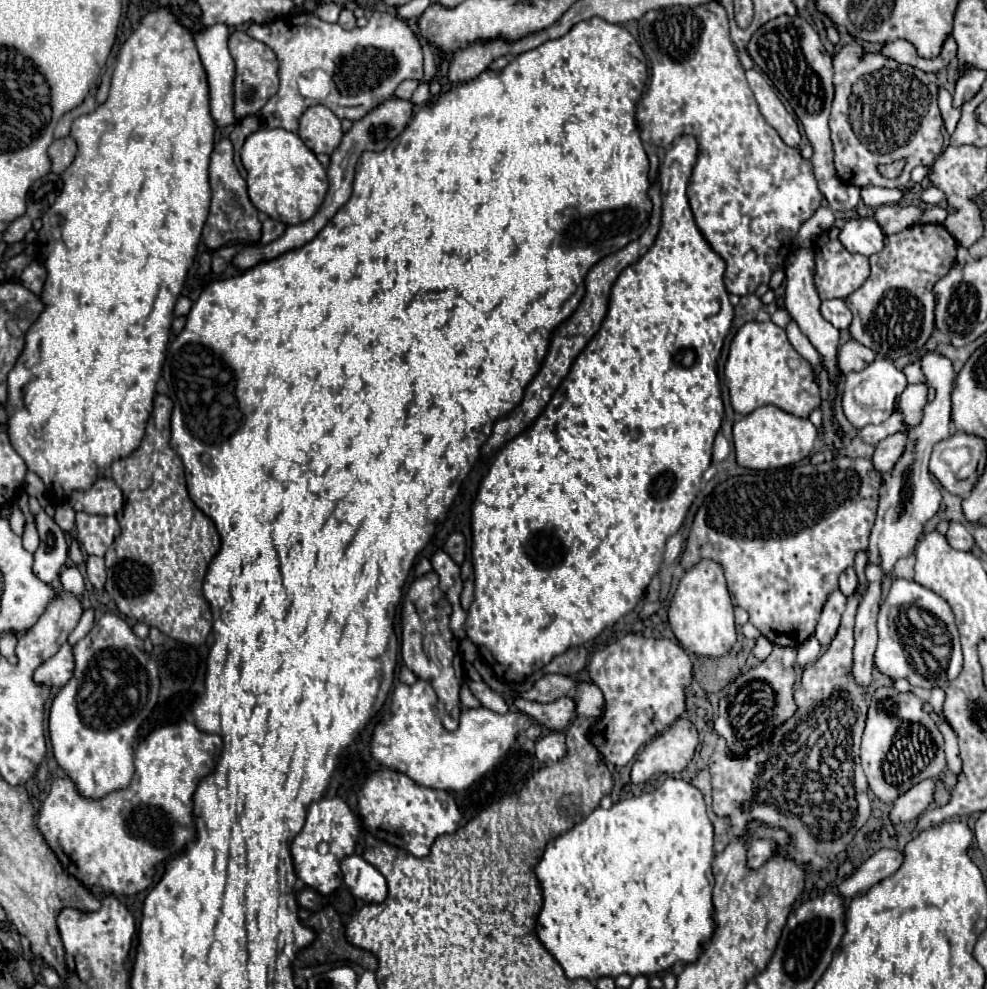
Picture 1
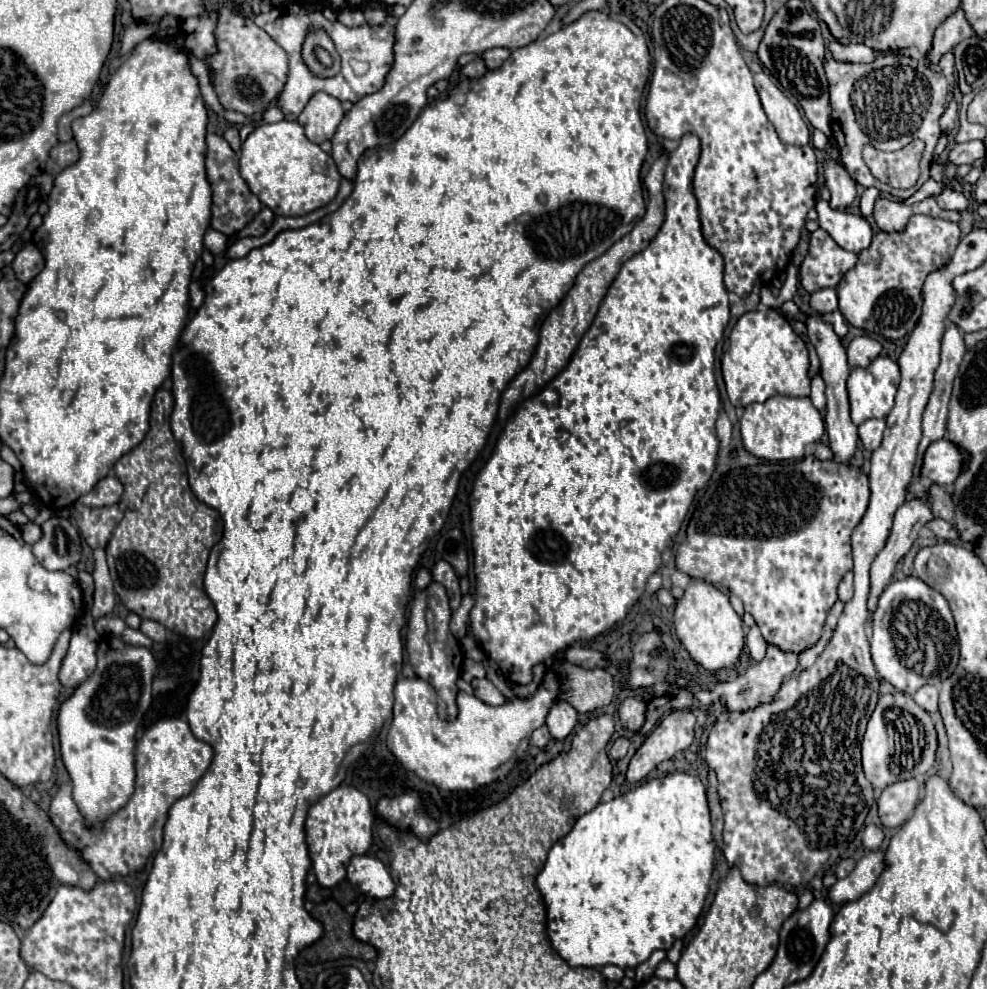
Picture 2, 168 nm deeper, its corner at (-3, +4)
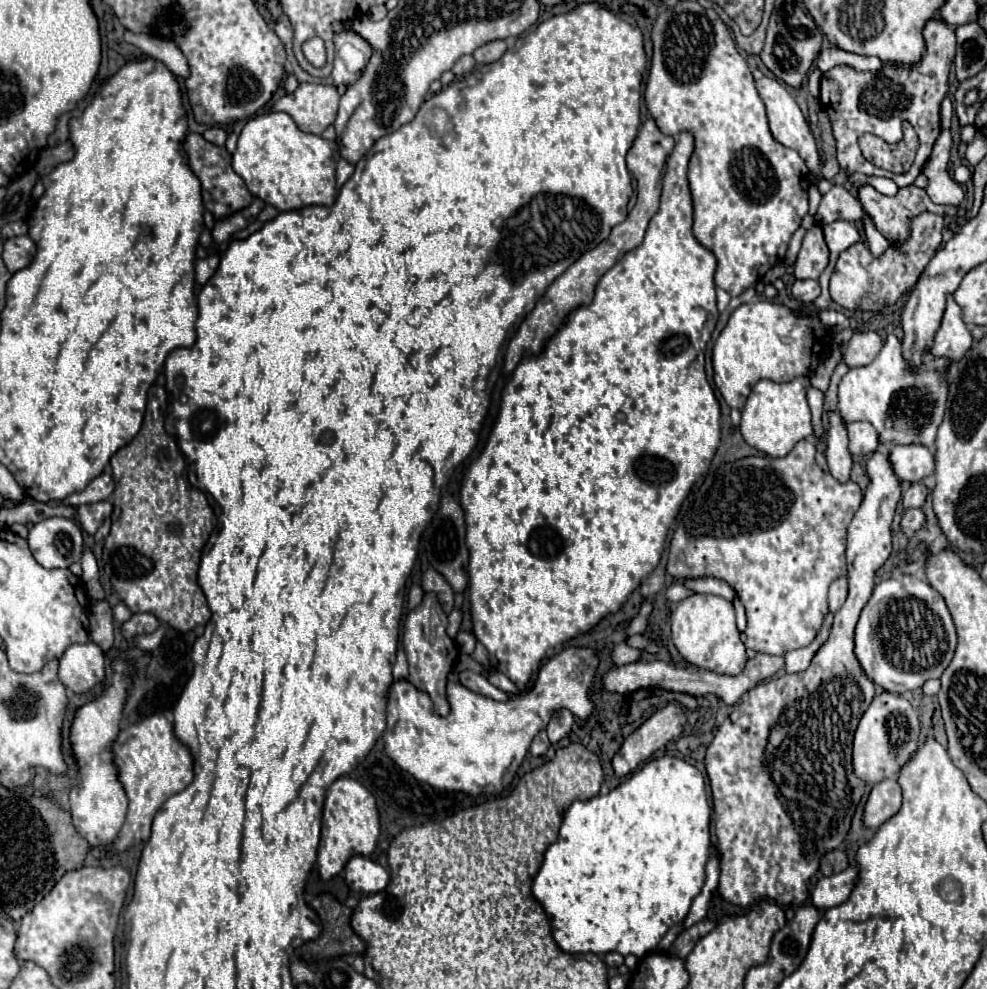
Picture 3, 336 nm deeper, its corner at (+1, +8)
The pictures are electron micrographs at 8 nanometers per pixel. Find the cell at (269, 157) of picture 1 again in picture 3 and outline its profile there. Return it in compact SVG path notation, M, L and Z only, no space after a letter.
M287 113L257 115L247 121L239 135L237 151L233 153L233 169L243 177L247 189L263 199L265 203L277 207L279 211L295 211L309 205L331 205L335 201L335 167L339 161L339 149L335 141L325 141L323 137L303 133Z

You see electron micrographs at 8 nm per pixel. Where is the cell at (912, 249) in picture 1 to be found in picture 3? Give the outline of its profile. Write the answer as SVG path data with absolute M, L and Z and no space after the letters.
M921 213L909 221L909 237L905 243L889 245L887 251L881 257L875 257L865 243L855 243L849 249L845 249L835 265L835 271L831 275L829 291L831 299L849 311L873 311L883 313L889 307L893 307L899 297L907 295L929 259L937 253L941 241L943 241L943 217L935 213Z

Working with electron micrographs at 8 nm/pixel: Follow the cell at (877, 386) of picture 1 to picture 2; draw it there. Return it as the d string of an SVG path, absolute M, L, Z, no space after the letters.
M879 355L869 367L851 369L849 379L847 379L851 421L855 425L861 425L867 419L885 419L889 415L889 411L893 409L893 399L895 399L897 387L899 387L899 365L885 355Z

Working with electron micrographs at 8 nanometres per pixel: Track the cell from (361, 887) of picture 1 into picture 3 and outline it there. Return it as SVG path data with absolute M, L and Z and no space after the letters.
M355 855L345 865L345 881L354 892L369 895L387 887L389 873L369 857Z

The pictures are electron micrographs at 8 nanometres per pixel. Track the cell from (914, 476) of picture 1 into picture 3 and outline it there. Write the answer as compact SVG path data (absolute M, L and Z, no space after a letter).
M947 297L947 309L941 321L941 327L935 335L935 343L931 347L933 357L945 357L951 363L959 361L963 353L971 347L971 333L967 331L963 319L961 319L961 309L953 301L953 297Z

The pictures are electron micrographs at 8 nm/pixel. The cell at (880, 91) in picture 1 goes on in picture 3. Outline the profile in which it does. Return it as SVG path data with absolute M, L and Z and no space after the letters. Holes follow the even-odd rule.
M931 19L923 37L927 43L927 51L919 63L913 65L889 65L883 63L883 69L877 73L871 71L855 71L849 65L837 65L823 73L821 77L821 95L819 103L827 111L833 127L833 135L837 141L837 161L847 173L863 173L875 177L887 177L897 183L897 187L909 187L921 173L925 161L931 155L933 143L939 137L939 107L949 91L949 71L955 55L955 31L939 21ZM903 121L909 121L919 135L919 151L913 167L905 175L893 175L879 167L873 167L857 145L859 135L873 133L883 137L887 143L897 143L903 137Z

